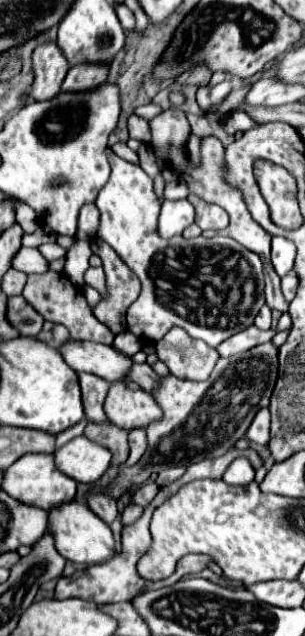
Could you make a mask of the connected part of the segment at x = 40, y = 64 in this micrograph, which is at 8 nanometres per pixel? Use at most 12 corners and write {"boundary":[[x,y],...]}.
{"boundary":[[56,42],[32,54],[34,100],[52,98],[68,72]]}

